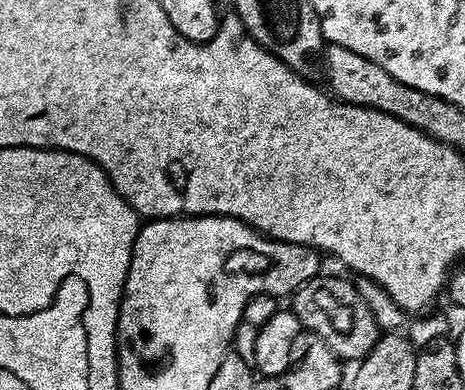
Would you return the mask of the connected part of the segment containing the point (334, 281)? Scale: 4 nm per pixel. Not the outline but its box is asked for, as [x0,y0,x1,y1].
[290,273,382,361]

